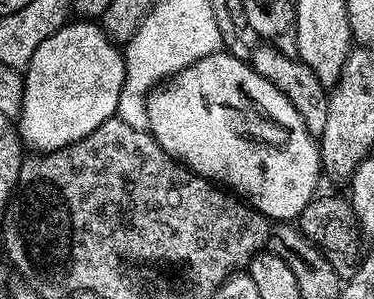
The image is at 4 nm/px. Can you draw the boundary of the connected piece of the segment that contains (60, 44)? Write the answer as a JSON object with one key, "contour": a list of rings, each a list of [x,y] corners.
{"contour":[[[69,22],[50,34],[23,69],[24,97],[18,131],[29,149],[43,154],[84,140],[102,122],[116,116],[118,94],[126,78],[123,51],[96,22]]]}

